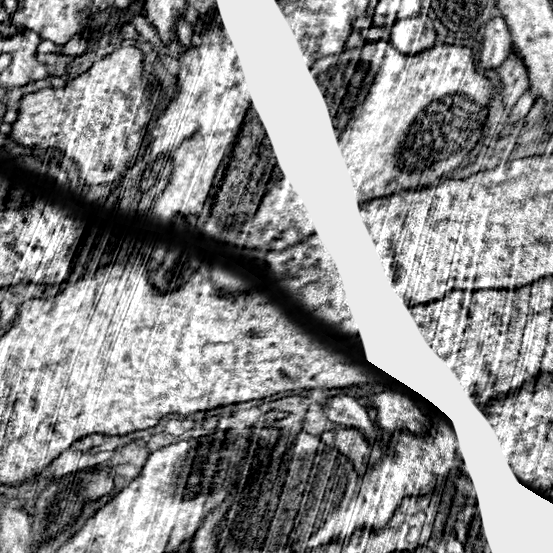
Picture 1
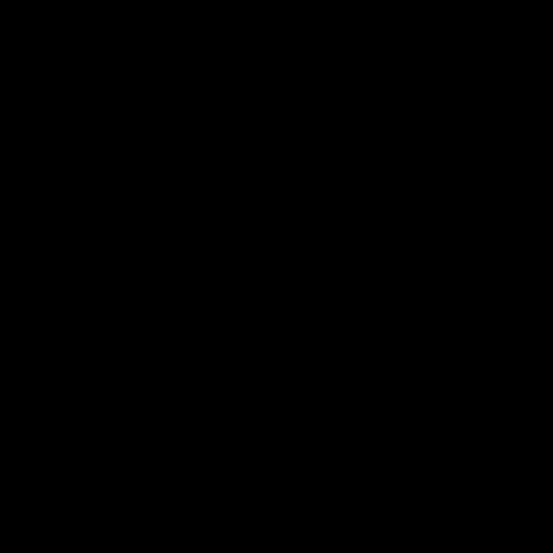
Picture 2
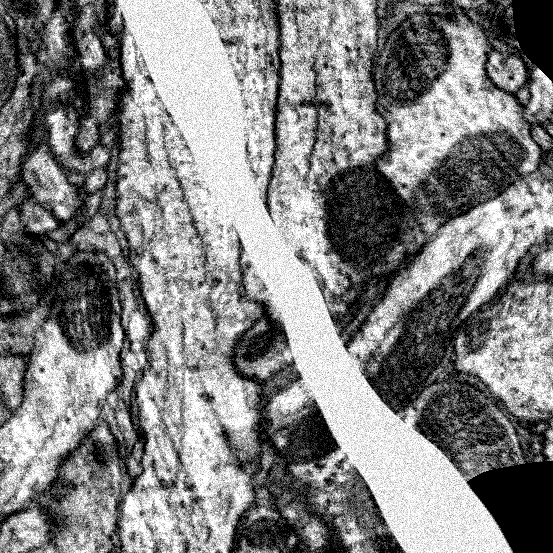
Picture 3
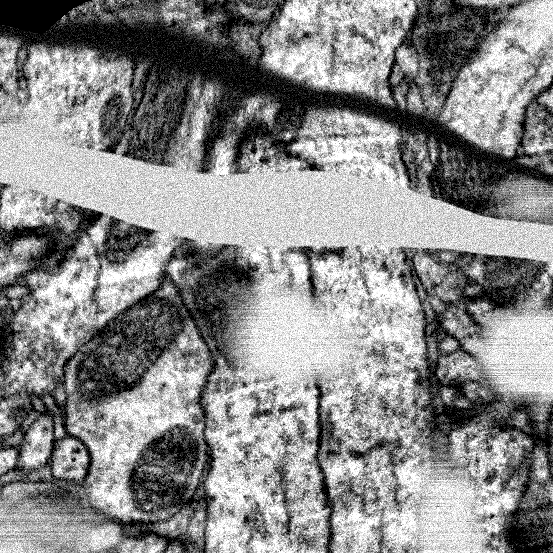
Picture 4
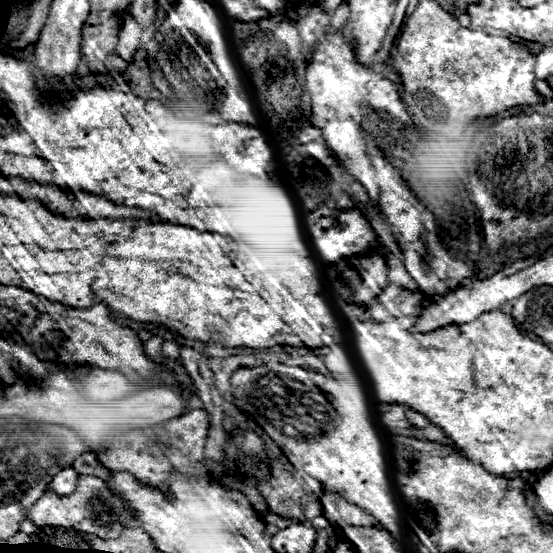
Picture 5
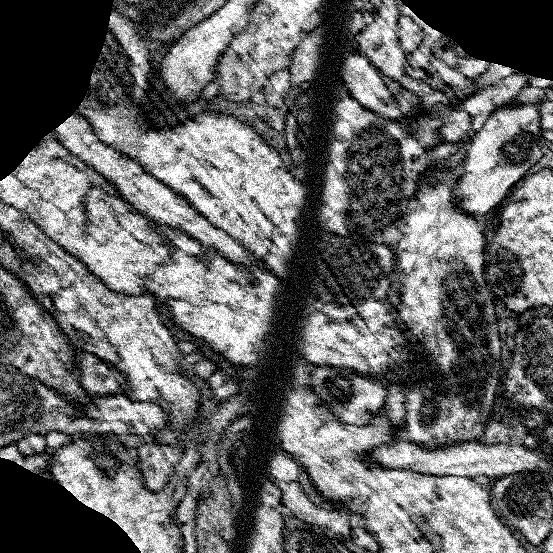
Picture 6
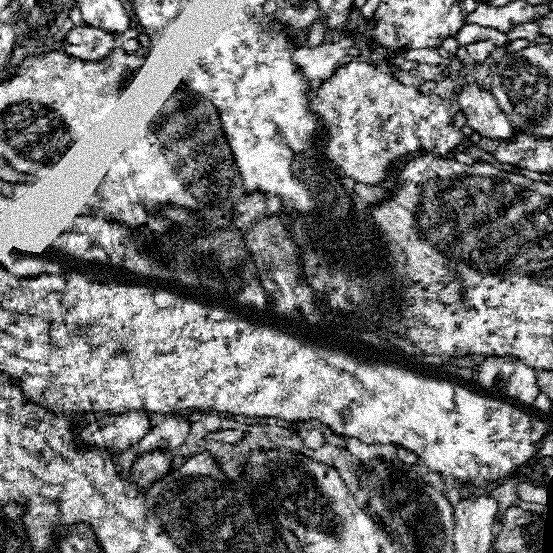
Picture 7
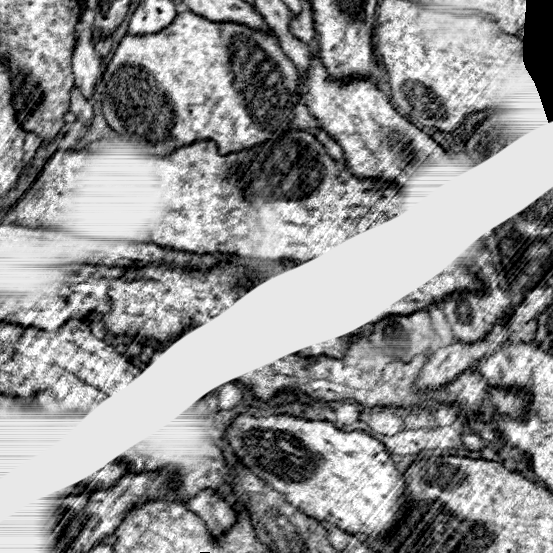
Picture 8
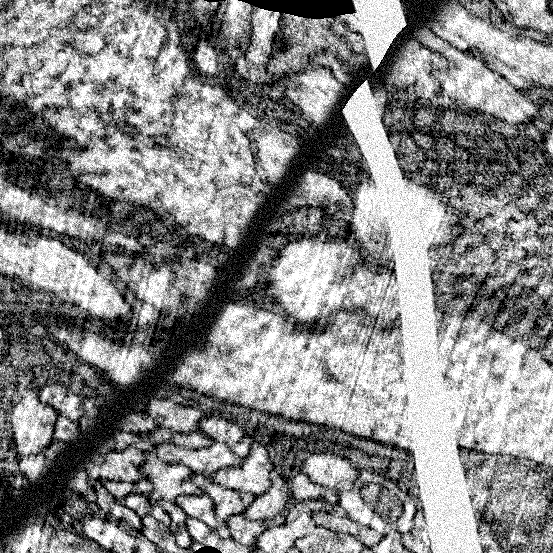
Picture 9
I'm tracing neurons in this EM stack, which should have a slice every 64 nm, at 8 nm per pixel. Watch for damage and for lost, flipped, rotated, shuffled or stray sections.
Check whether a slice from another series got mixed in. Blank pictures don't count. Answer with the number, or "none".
9

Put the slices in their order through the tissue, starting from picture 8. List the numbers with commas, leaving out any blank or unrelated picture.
8, 6, 5, 3, 4, 1, 7

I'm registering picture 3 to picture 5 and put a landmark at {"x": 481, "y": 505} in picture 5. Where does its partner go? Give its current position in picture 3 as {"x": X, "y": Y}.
{"x": 88, "y": 537}

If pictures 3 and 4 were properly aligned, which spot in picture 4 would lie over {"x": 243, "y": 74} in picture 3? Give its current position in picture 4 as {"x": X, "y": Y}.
{"x": 360, "y": 420}

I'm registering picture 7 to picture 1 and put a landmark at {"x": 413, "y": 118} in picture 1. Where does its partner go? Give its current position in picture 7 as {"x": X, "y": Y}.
{"x": 76, "y": 125}

